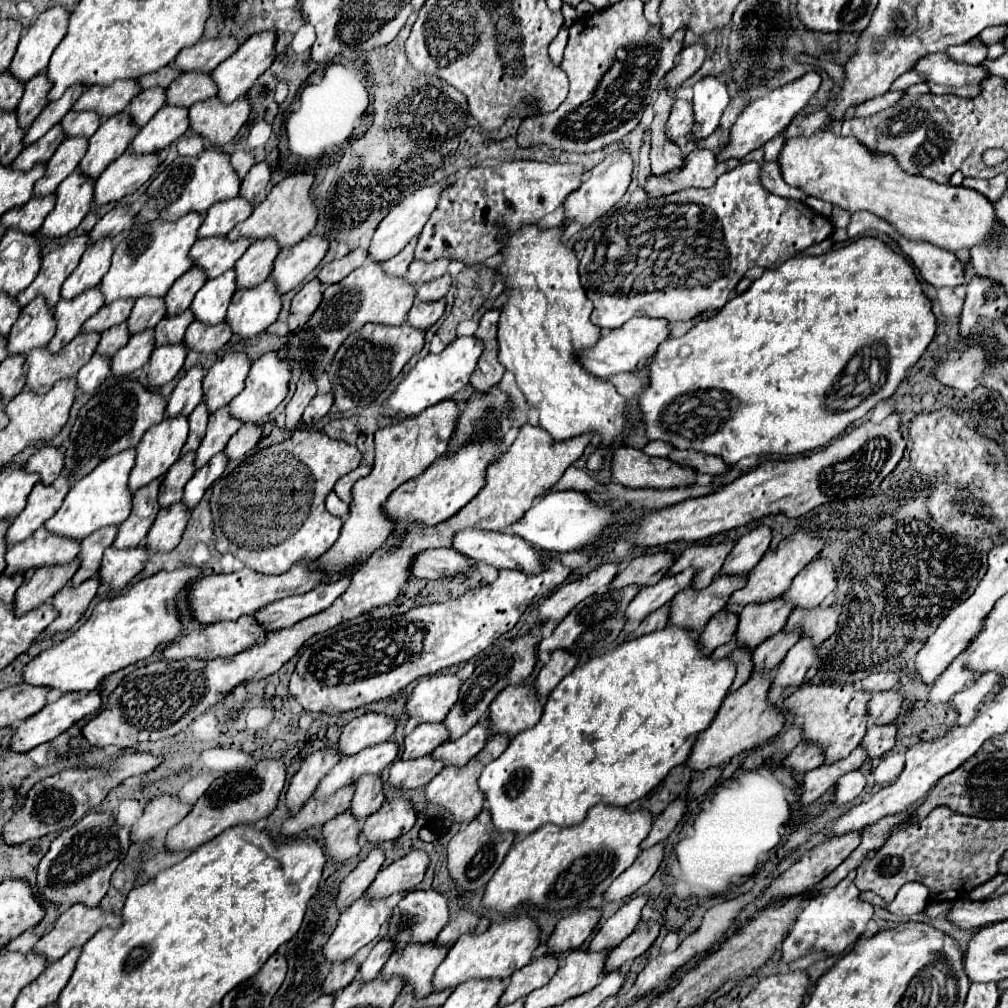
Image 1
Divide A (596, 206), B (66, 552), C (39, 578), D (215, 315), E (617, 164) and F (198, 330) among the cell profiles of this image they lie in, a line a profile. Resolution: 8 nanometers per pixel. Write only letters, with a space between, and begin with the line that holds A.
A E
B
C
D
F

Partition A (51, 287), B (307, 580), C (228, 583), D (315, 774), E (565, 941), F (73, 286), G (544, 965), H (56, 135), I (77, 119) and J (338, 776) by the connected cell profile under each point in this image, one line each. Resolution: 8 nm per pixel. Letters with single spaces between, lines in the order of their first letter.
A
B C
D
E
F
G
H
I
J

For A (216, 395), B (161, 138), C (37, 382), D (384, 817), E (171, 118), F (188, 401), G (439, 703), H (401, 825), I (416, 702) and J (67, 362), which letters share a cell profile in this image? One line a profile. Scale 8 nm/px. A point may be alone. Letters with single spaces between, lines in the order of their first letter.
A
B E
C J
D H
F
G I

